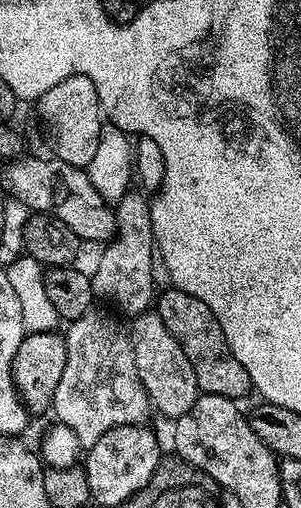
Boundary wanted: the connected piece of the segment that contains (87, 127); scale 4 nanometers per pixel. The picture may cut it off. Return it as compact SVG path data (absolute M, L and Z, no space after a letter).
M73 75L60 85L52 85L36 101L38 115L44 126L50 130L50 139L54 142L53 154L60 161L73 167L89 168L92 157L96 157L96 145L100 145L100 133L104 130L104 112L98 101L96 85L83 75Z

